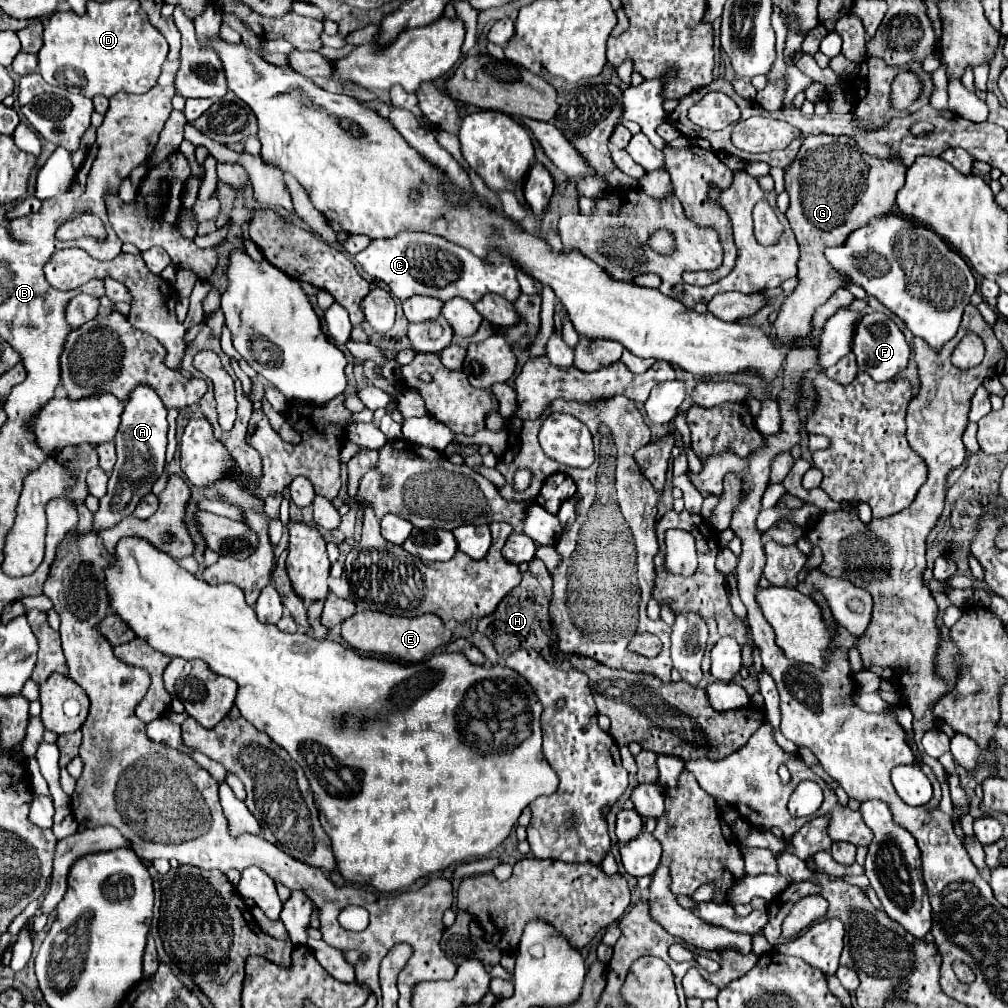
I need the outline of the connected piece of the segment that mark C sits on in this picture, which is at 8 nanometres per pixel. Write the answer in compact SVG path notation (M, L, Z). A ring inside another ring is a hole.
M400 231L392 239L374 239L364 251L354 257L354 261L366 275L384 281L390 293L398 299L408 299L412 295L430 295L440 301L462 297L470 303L476 303L486 293L496 293L514 303L514 299L518 299L520 295L516 269L510 263L508 255L502 255L502 251L498 249L490 249L486 257L474 257L472 251L426 231Z

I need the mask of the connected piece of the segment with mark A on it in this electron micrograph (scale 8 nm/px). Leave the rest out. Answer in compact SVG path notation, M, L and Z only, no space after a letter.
M138 385L130 393L130 399L124 403L124 413L120 419L118 433L114 437L118 461L108 481L108 493L100 501L100 511L94 513L94 529L106 529L116 525L120 519L132 515L138 501L150 493L156 479L162 475L164 469L164 455L166 455L166 407L158 393L150 385Z

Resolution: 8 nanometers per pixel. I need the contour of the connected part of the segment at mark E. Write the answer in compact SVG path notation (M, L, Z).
M358 611L342 623L342 637L350 647L362 653L388 655L404 663L418 663L432 655L436 649L444 647L450 641L452 631L448 631L442 619L438 619L438 615L434 613L408 619L408 617L386 617L378 611Z

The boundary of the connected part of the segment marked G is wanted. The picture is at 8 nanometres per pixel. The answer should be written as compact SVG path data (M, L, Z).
M822 135L822 143L818 147L806 147L806 151L798 151L792 167L784 169L784 183L786 191L790 193L790 207L786 211L786 217L796 233L798 247L800 247L800 259L798 259L798 285L796 289L784 299L778 319L774 321L776 325L776 335L782 339L784 345L792 343L794 339L802 339L804 335L810 335L810 323L814 311L824 305L830 295L842 287L846 287L850 281L846 275L840 271L834 271L834 267L828 263L824 249L826 247L838 247L842 245L848 235L860 227L866 227L872 219L888 215L894 201L896 193L902 189L906 177L906 165L894 157L894 159L878 159L872 155L866 155L864 151L858 149L854 139L848 135Z

